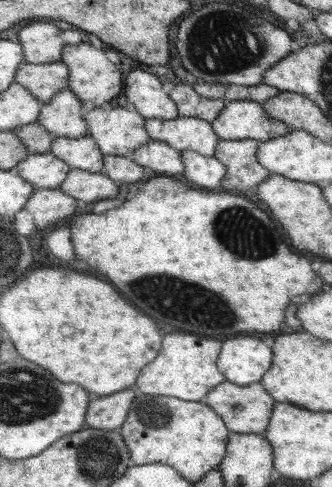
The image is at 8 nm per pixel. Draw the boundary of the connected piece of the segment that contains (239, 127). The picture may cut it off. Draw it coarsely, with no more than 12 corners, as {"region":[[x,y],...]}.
{"region":[[228,101],[211,125],[218,138],[267,141],[291,130],[259,102]]}

